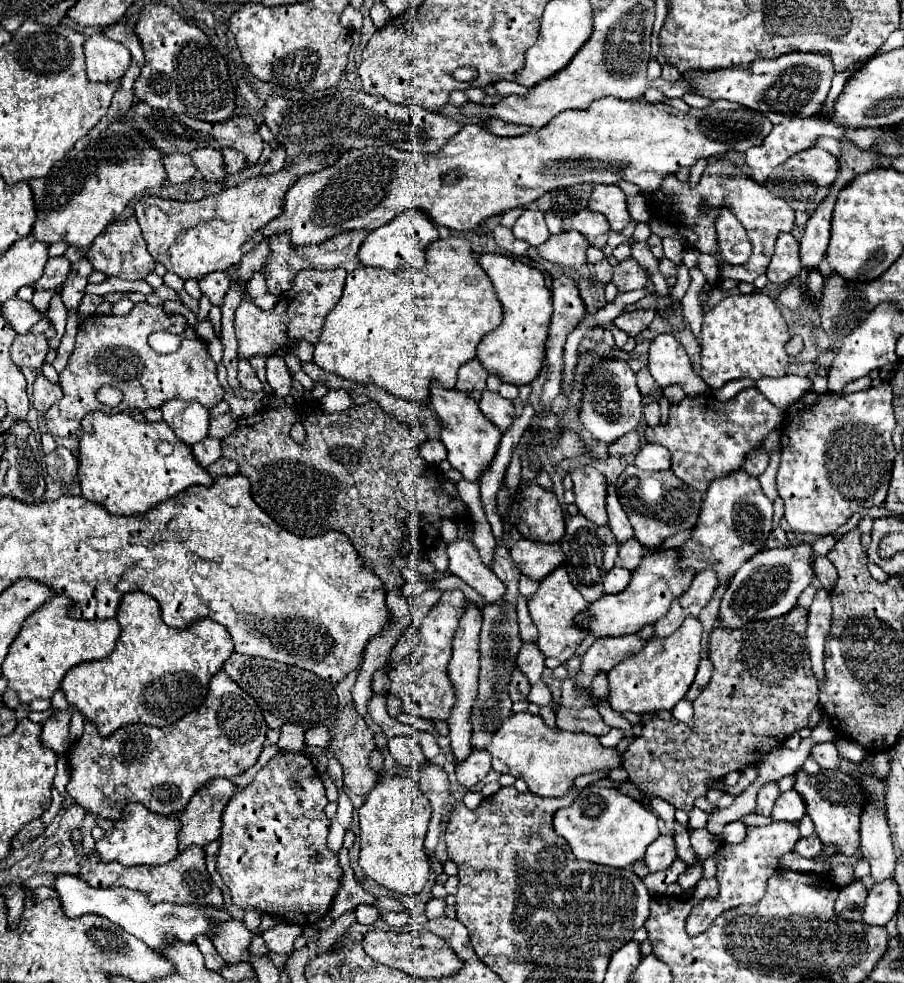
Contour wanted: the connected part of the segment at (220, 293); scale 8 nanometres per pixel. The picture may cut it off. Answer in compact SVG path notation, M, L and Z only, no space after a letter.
M213 272L213 274L205 276L205 278L201 278L199 288L211 300L211 304L221 306L223 298L225 298L225 294L229 290L229 276L227 276L227 272Z

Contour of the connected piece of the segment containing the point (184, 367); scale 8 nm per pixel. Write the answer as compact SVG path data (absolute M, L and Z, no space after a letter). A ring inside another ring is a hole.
M137 302L135 308L125 316L101 316L93 314L79 324L75 350L69 358L67 368L61 372L61 388L63 398L53 404L45 412L45 424L53 436L73 436L81 430L81 420L95 410L105 414L125 412L125 410L139 410L145 412L149 408L161 408L163 402L181 398L181 400L197 400L205 408L217 406L225 390L217 380L215 362L207 354L207 344L199 338L189 340L183 338L181 348L173 354L157 354L149 344L147 336L159 330L177 332L175 316L179 314L165 314L161 306L151 306L149 302ZM111 384L123 392L123 400L119 406L103 406L97 402L95 394L101 386Z

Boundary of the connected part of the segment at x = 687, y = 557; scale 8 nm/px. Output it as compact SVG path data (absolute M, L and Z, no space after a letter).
M735 470L725 478L713 480L701 504L701 514L691 538L681 548L677 548L677 568L683 572L691 570L695 574L713 568L719 584L727 584L737 568L745 564L745 560L767 548L771 524L773 504L763 494L757 478L749 476L745 470Z

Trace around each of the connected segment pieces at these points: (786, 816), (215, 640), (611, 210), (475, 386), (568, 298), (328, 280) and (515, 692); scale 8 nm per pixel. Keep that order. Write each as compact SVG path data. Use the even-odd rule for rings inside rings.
M795 790L783 792L771 812L773 822L799 822L803 816L805 816L805 802Z
M129 592L123 596L117 620L121 624L121 638L115 650L97 662L85 662L67 672L61 682L61 690L69 706L77 708L89 722L93 722L101 736L109 736L127 724L149 724L149 726L171 726L185 714L197 710L207 696L209 680L223 668L225 660L233 654L233 640L225 626L213 620L199 620L185 630L169 628L161 620L157 600L143 592Z
M615 184L595 186L589 200L589 208L593 212L601 212L609 220L613 230L623 230L631 222L631 216L627 212L627 196Z
M475 358L475 360L469 360L467 364L463 364L459 368L459 380L457 380L457 386L455 388L465 390L475 400L479 400L481 398L481 392L485 390L485 380L487 380L487 370Z
M557 276L551 278L551 292L553 292L553 318L551 318L551 326L549 326L549 338L547 338L547 366L549 366L549 374L547 374L547 382L543 386L543 404L551 404L555 396L561 394L561 368L563 368L563 344L567 334L581 322L581 318L585 316L585 304L579 296L577 284L571 276Z
M341 268L325 273L316 269L301 270L291 288L281 294L279 304L271 310L261 310L253 304L247 294L243 295L243 304L237 308L235 314L235 332L239 342L239 358L253 358L253 356L271 356L271 352L279 348L293 348L297 342L305 340L309 344L317 344L325 316L331 308L339 302L345 284L347 272Z
M515 670L509 682L509 696L513 702L519 702L519 700L525 700L527 694L529 694L529 682L519 670Z

